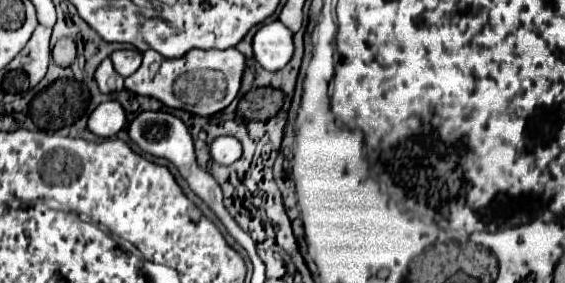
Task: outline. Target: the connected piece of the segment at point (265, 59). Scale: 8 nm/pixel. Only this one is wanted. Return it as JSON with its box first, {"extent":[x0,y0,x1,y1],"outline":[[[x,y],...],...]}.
{"extent":[253,20,293,70],"outline":[[[279,20],[265,24],[253,38],[253,52],[265,70],[281,70],[293,58],[293,32]]]}

